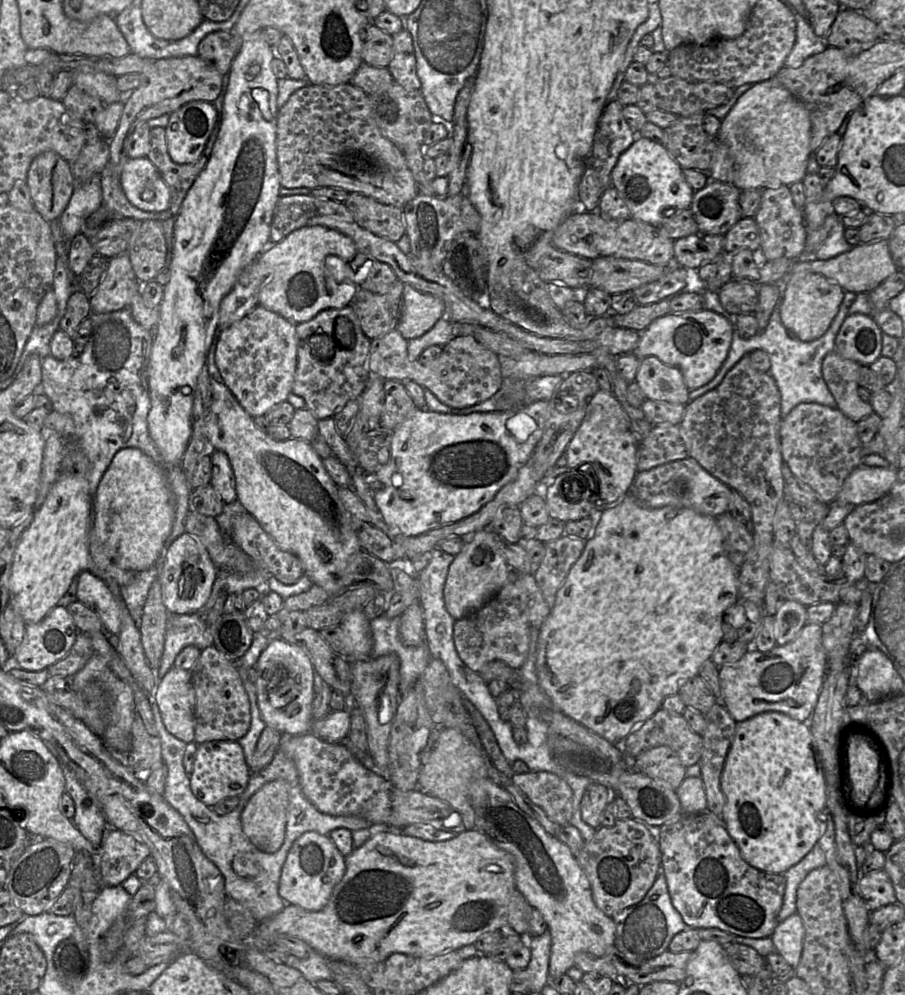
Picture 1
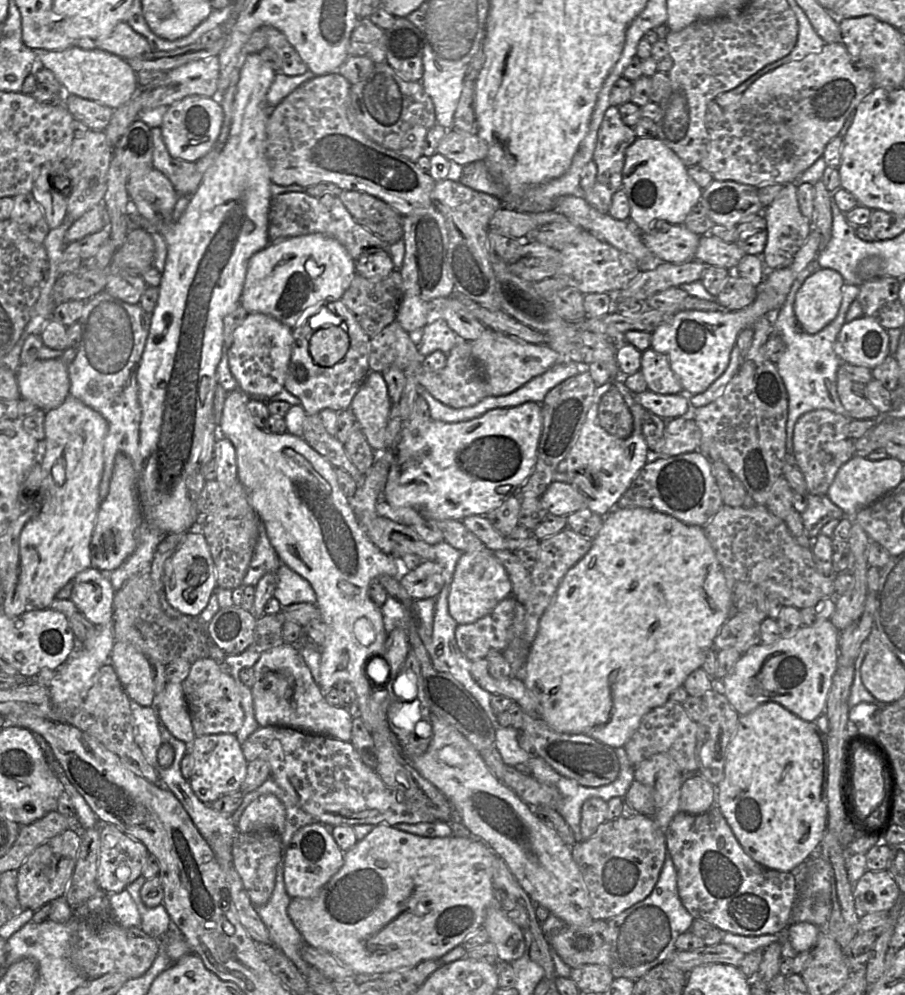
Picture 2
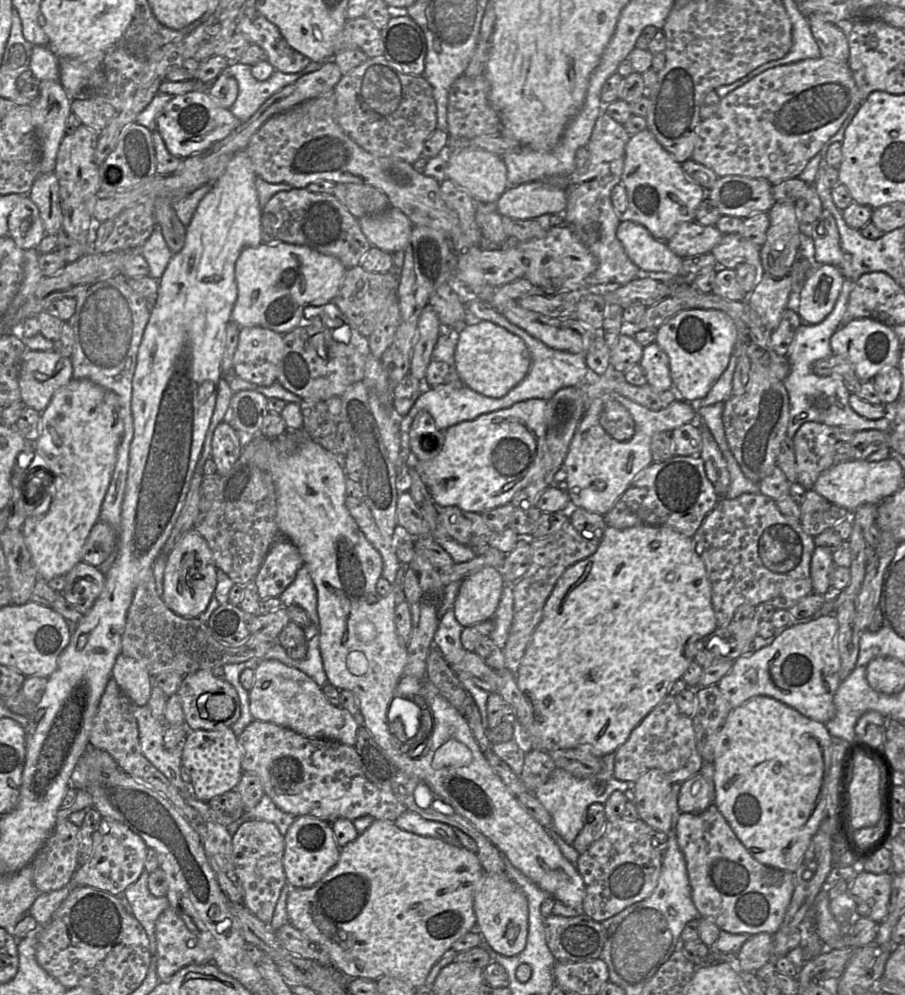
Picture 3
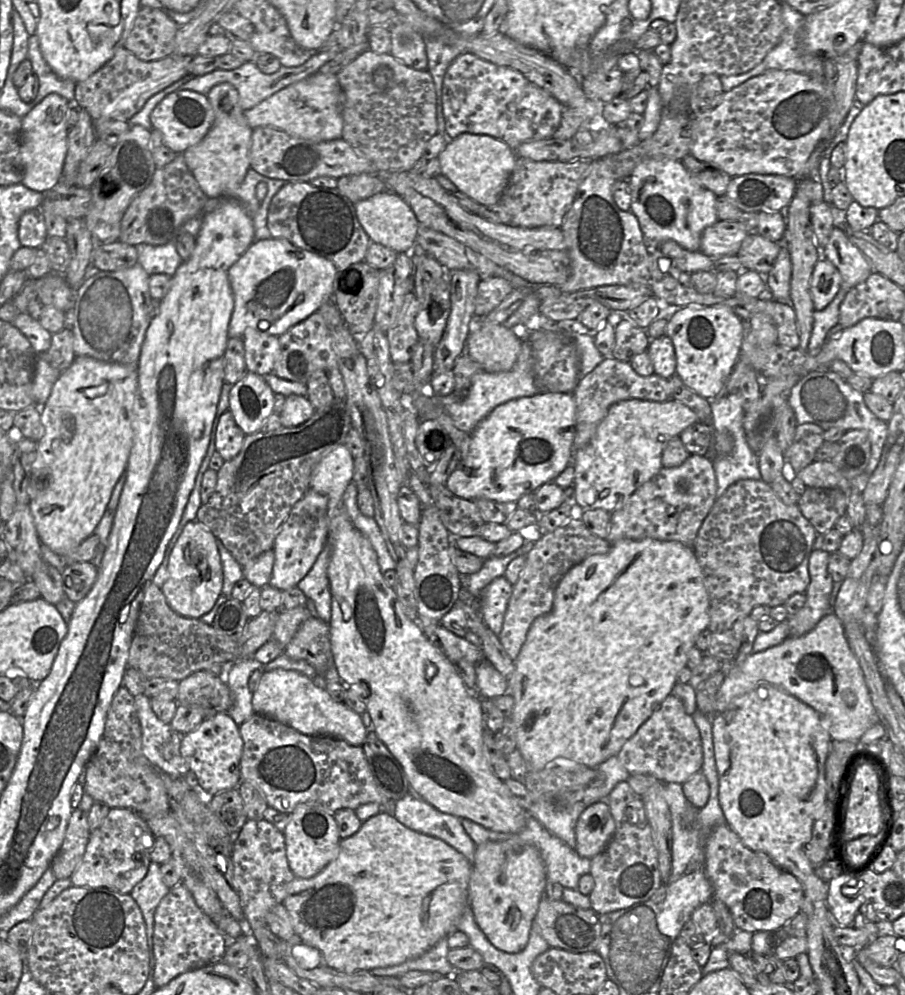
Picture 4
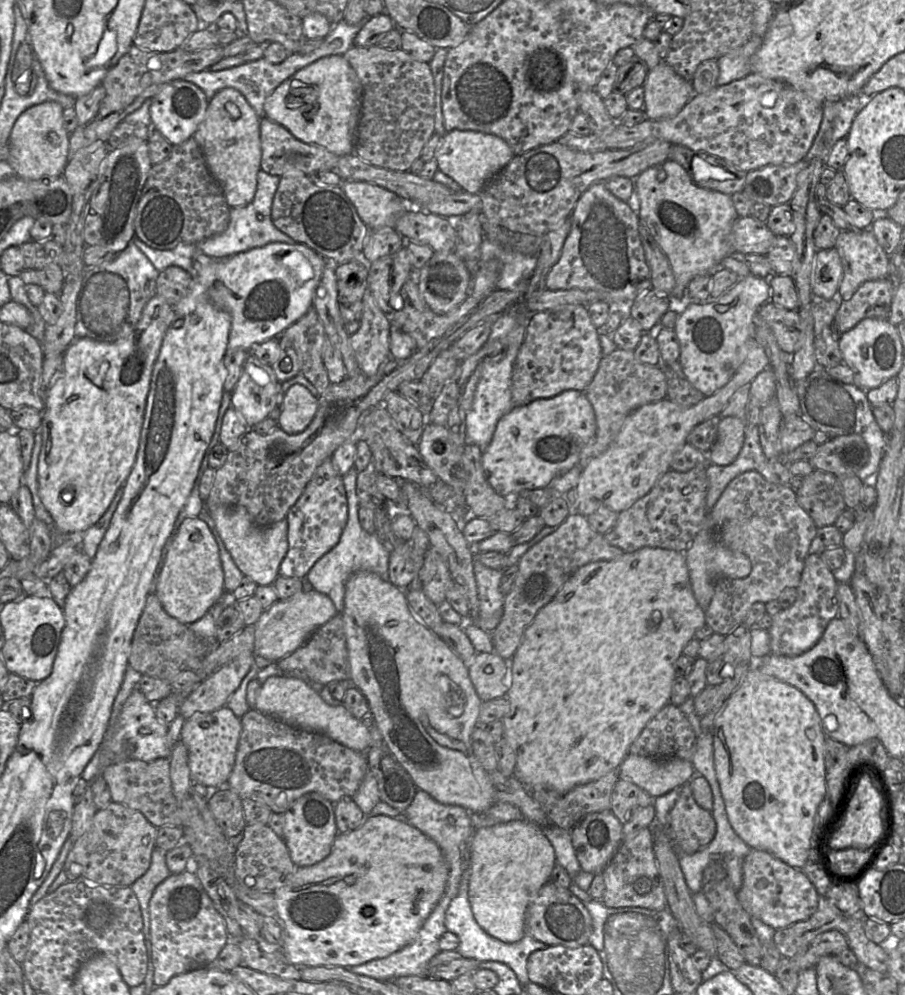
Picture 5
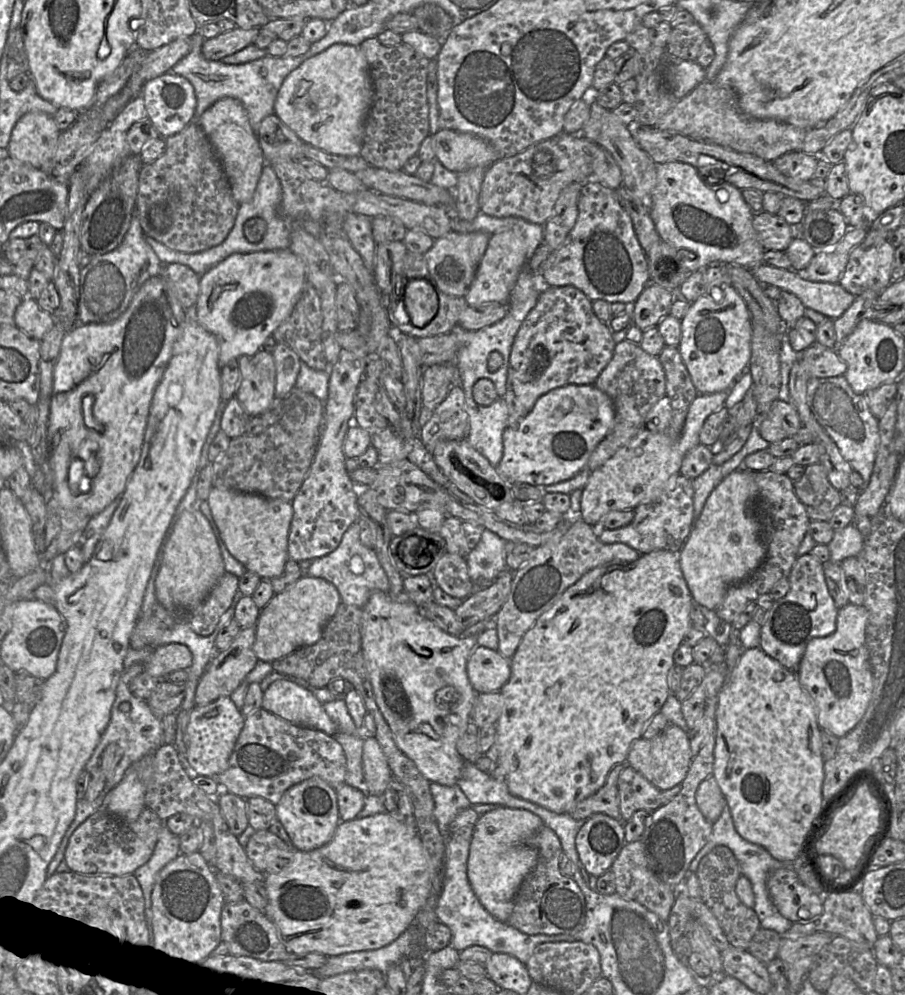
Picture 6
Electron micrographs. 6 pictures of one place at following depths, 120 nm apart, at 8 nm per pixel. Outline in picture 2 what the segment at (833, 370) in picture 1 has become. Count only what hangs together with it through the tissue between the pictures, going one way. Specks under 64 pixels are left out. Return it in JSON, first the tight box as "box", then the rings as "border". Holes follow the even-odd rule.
{"box":[837,364,880,419],"border":[[[843,364],[837,372],[837,393],[849,419],[875,419],[880,415],[866,397],[853,392],[852,381],[845,374]]]}

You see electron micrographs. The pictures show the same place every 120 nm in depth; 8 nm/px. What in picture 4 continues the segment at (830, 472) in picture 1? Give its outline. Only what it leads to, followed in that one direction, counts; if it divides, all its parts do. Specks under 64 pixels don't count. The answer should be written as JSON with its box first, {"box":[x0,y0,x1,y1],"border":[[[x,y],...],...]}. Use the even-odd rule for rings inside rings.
{"box":[784,423,824,472],"border":[[[811,423],[798,424],[791,446],[784,453],[785,462],[799,472],[815,460],[818,448],[824,443],[824,430]]]}

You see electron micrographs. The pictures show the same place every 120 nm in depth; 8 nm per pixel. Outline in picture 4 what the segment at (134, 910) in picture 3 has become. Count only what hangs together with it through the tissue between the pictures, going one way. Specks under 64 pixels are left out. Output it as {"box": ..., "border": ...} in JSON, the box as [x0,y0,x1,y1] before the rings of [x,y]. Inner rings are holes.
{"box":[130,862,170,975],"border":[[[150,862],[147,874],[145,877],[134,886],[131,890],[130,895],[138,904],[146,926],[146,937],[147,937],[147,946],[149,954],[149,975],[150,975],[150,960],[151,960],[151,950],[153,950],[153,923],[154,923],[154,914],[156,908],[162,898],[169,892],[170,888],[166,886],[162,879],[162,874],[160,870],[160,864],[155,862]]]}

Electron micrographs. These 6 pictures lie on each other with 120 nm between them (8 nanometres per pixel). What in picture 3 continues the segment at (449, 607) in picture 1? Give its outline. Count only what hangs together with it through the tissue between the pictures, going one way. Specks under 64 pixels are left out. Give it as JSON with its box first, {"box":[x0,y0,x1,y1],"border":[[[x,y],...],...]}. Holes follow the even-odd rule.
{"box":[453,566,505,627],"border":[[[485,566],[464,578],[453,606],[457,621],[467,627],[491,619],[505,583],[501,569],[494,566]]]}

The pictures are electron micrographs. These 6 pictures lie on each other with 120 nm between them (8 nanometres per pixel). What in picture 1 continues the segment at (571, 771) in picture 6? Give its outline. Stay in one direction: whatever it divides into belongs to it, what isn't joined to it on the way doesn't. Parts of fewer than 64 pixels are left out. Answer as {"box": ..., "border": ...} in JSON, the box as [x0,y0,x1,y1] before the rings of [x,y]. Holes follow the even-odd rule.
{"box":[536,494,739,747],"border":[[[626,494],[617,503],[597,515],[595,528],[591,536],[585,540],[583,552],[570,568],[556,593],[549,615],[539,628],[536,657],[539,686],[556,709],[609,743],[622,747],[626,737],[658,711],[666,697],[678,694],[685,680],[699,675],[702,664],[711,658],[714,649],[723,640],[723,616],[739,599],[738,574],[739,569],[731,563],[725,553],[722,532],[715,517],[685,507],[651,508],[640,504],[631,494]]]}

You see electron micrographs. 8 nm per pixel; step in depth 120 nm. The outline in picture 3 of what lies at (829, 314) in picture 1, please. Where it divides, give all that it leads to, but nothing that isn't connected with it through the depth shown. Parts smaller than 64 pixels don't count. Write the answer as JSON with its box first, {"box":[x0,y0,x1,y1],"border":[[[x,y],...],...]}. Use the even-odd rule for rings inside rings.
{"box":[795,265,845,324],"border":[[[816,265],[795,302],[795,308],[803,323],[818,324],[832,312],[844,281],[845,277],[837,266]]]}

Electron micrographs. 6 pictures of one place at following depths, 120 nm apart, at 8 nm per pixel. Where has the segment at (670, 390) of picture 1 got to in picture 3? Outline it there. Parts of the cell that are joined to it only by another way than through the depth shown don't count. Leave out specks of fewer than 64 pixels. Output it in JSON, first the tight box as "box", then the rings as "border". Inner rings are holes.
{"box":[639,342,673,391],"border":[[[656,342],[643,347],[639,364],[645,373],[647,384],[655,391],[673,388],[669,358]]]}

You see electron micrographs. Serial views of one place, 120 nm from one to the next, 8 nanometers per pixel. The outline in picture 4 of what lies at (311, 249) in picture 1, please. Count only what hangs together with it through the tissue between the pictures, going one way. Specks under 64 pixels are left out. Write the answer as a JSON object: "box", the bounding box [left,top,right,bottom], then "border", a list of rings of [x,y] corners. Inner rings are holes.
{"box":[228,239,338,338],"border":[[[285,239],[255,240],[228,270],[234,296],[234,308],[228,327],[229,338],[243,338],[247,328],[262,331],[266,335],[283,335],[332,300],[337,272],[338,269],[330,260],[298,248]]]}

